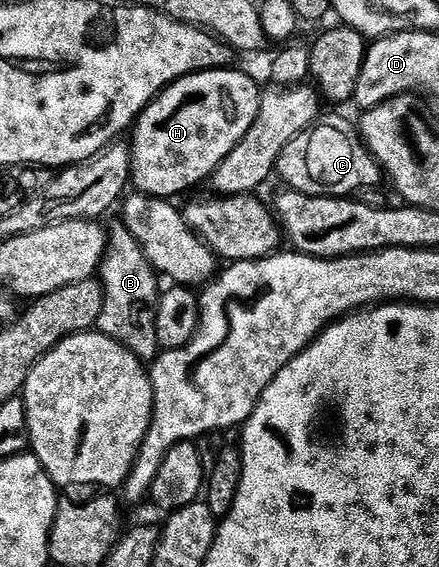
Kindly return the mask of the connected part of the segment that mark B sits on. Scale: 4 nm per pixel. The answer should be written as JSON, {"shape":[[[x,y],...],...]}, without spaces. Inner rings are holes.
{"shape":[[[122,222],[108,227],[105,254],[97,276],[104,290],[104,300],[96,331],[119,342],[143,362],[155,360],[160,351],[155,334],[155,314],[161,286],[157,284],[159,278],[155,269]]]}

